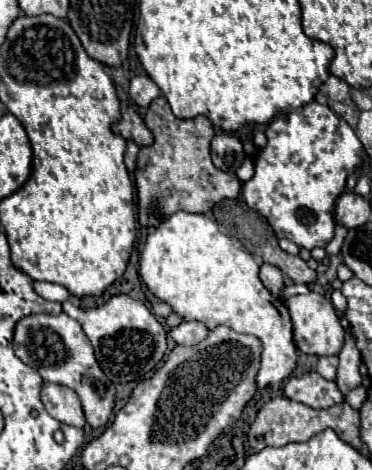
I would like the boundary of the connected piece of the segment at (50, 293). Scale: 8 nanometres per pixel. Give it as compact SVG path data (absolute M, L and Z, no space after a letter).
M36 281L34 283L34 291L48 299L48 301L58 301L62 303L64 299L68 299L68 291L62 287L62 285L56 285L56 283L46 283L46 281Z

